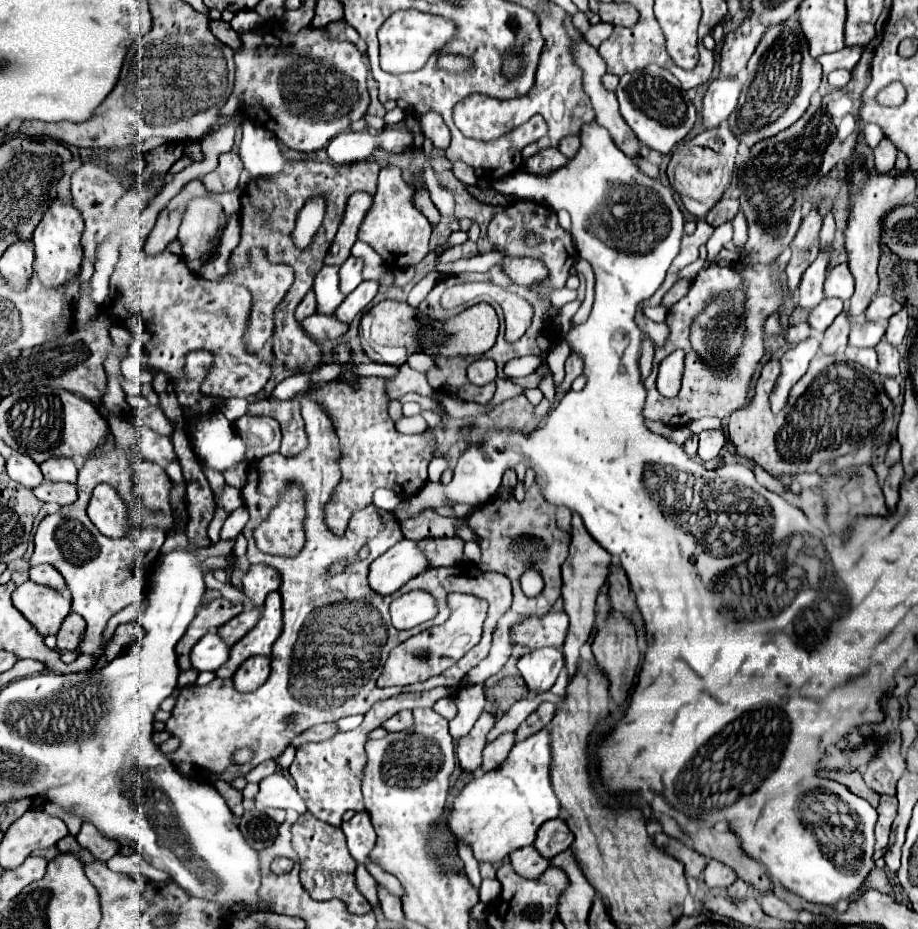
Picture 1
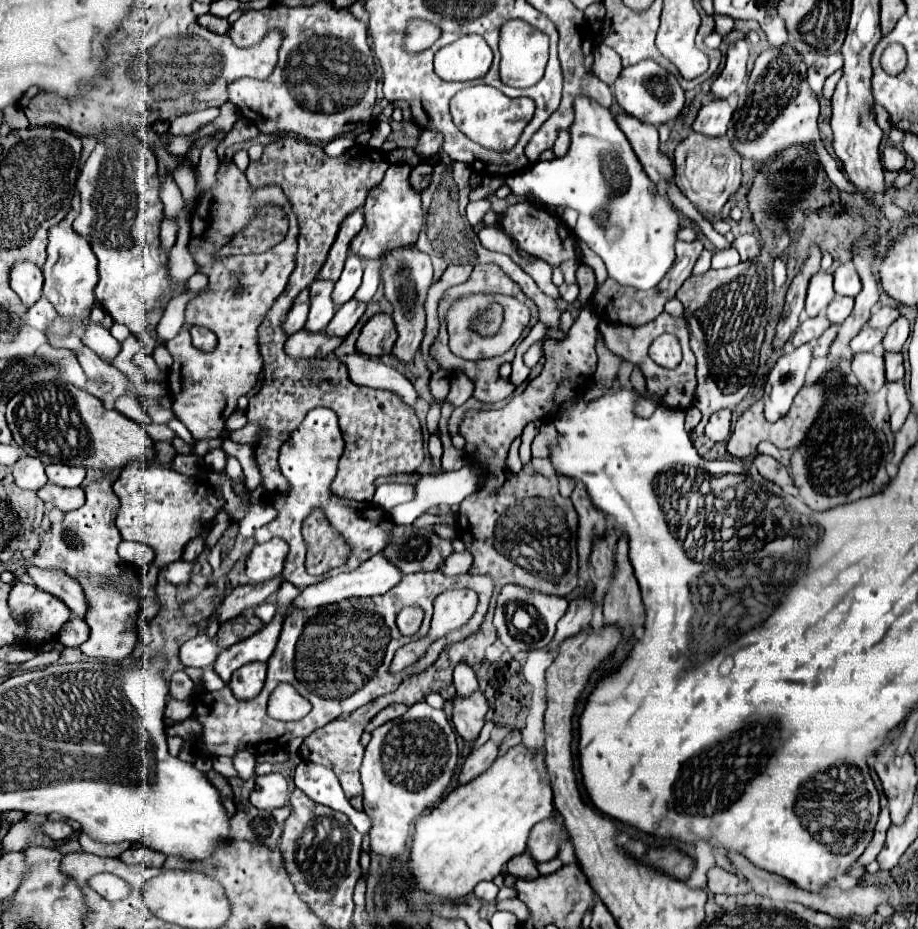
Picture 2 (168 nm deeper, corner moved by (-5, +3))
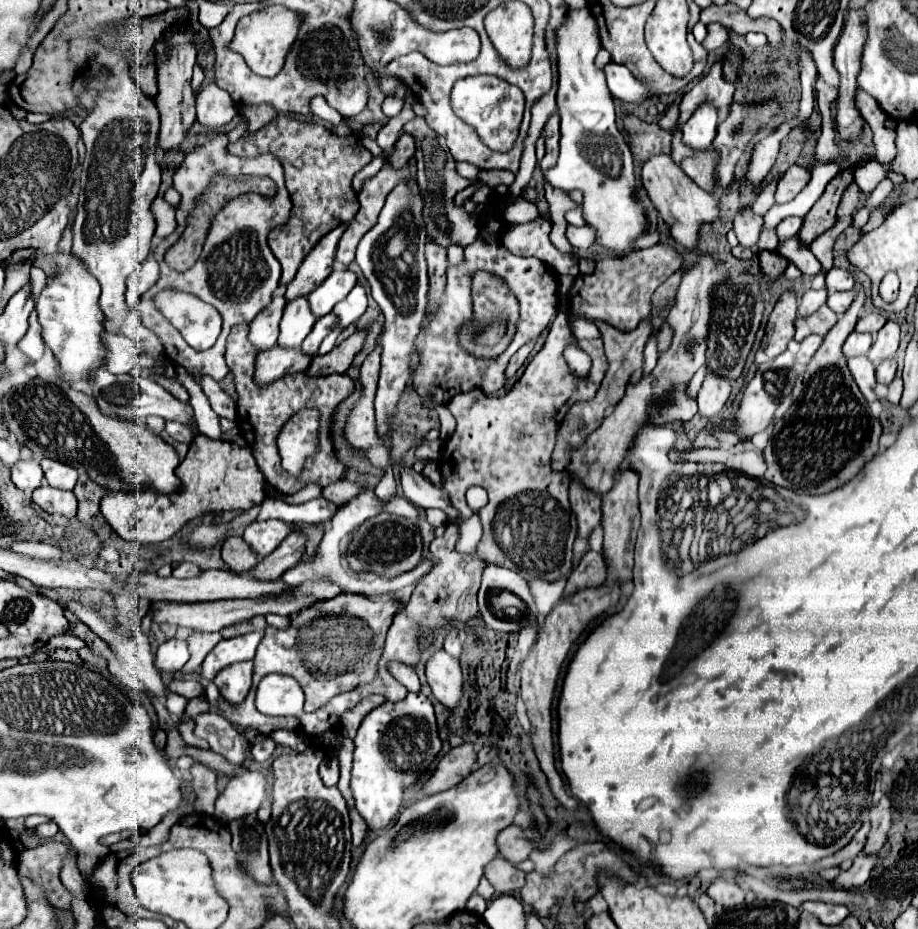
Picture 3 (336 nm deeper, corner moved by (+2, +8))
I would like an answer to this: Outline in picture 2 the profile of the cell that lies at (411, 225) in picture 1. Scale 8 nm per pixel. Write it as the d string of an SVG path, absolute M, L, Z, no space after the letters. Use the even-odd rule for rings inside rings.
M391 164L385 172L383 182L369 192L367 202L363 206L365 226L351 242L351 250L357 256L375 258L381 256L381 252L387 252L387 248L403 248L413 246L417 242L419 232L423 228L423 208L421 194L409 184L409 172L411 168L407 164Z

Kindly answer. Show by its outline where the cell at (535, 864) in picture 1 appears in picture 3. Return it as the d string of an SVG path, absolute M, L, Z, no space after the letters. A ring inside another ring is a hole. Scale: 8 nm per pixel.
M496 857L484 867L484 877L490 881L498 895L516 893L524 885L524 873L516 865L506 863L506 859Z

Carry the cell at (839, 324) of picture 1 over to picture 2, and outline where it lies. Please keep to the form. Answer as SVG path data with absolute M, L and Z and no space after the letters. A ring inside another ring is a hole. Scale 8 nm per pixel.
M831 326L829 330L825 330L823 336L817 338L817 342L813 346L813 356L827 356L829 354L829 346L833 344L837 332L839 332L839 326Z

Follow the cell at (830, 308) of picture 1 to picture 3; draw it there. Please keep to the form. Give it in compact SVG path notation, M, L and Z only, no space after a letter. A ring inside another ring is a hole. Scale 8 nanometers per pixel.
M844 291L844 293L830 293L828 295L828 307L832 311L836 311L838 315L842 315L854 301L856 291Z

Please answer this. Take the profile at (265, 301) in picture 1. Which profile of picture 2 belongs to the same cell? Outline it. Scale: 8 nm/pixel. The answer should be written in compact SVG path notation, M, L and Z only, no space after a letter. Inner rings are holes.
M233 162L221 164L219 172L217 172L217 186L199 200L199 206L195 208L195 214L191 218L191 242L189 242L189 252L195 256L195 262L199 266L199 272L209 276L209 290L203 296L197 296L195 300L191 300L191 304L187 304L185 310L185 326L183 330L167 340L165 348L169 350L169 354L173 356L173 366L169 372L169 390L173 392L173 412L175 416L189 428L189 432L193 434L195 440L209 440L209 438L219 438L225 432L225 420L237 410L237 400L241 396L245 396L259 380L261 368L263 368L263 360L259 356L259 324L263 322L263 318L267 316L267 312L271 310L271 304L277 300L277 296L285 290L291 272L295 270L295 252L297 252L297 220L295 214L291 212L289 200L285 198L283 190L279 186L265 186L259 190L251 190L245 174L241 174L237 170L237 166ZM265 206L277 206L287 214L289 220L289 230L285 234L285 238L273 246L271 250L263 252L263 254L249 254L249 256L217 256L215 252L221 250L221 246L225 246L235 234L239 234L247 224L251 224L251 220L259 214L259 210ZM193 324L201 324L207 326L209 330L215 332L217 336L217 346L209 352L203 352L199 348L195 348L191 344L191 338L187 334L187 328Z

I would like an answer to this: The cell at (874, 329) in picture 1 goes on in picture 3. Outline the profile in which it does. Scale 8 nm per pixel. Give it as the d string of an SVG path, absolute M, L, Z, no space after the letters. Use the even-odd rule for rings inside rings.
M852 331L842 347L842 353L850 359L850 357L856 357L856 355L866 355L870 351L870 345L872 345L872 337L868 333L858 333L858 331Z

